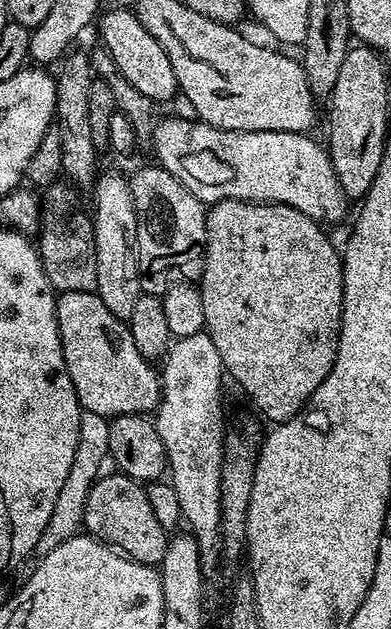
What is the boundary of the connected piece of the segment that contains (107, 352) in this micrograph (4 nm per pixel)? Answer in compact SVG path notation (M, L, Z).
M95 291L61 293L54 305L64 366L83 409L105 418L153 413L162 398L160 372L136 350L129 323L116 318Z

